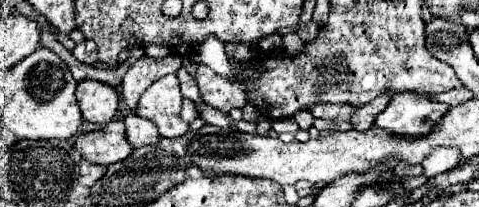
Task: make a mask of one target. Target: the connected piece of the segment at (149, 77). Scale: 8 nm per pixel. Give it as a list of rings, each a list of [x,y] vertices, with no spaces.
[[[149,55],[139,57],[123,75],[123,83],[121,83],[121,93],[129,109],[135,111],[135,103],[139,101],[139,95],[143,95],[143,91],[151,83],[155,83],[163,75],[179,71],[179,67],[181,67],[181,57],[175,55],[169,55],[165,59],[153,59]]]

